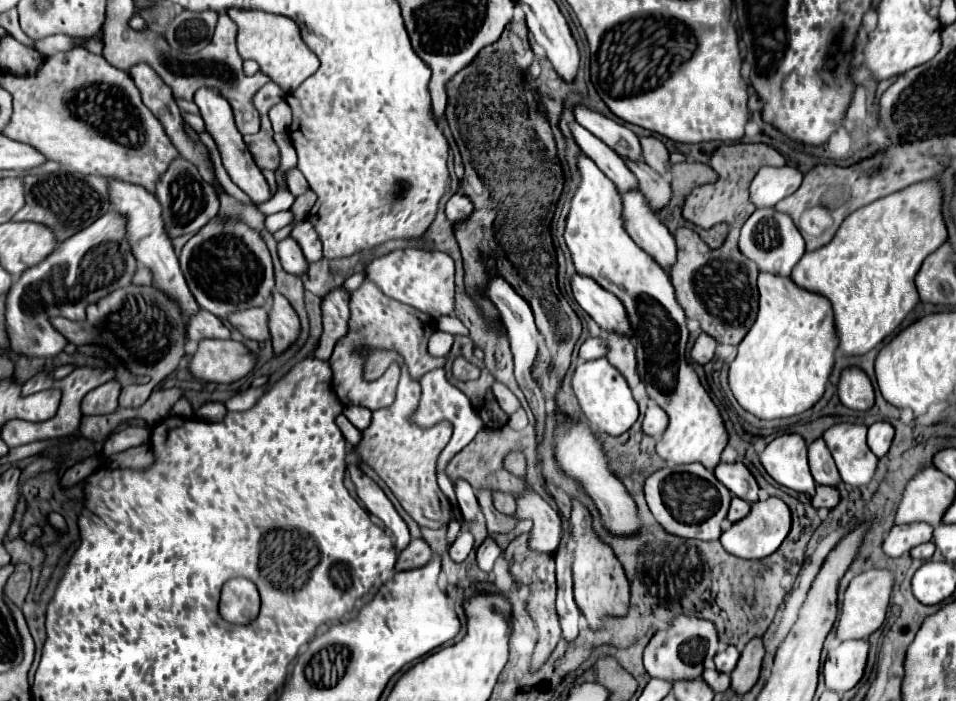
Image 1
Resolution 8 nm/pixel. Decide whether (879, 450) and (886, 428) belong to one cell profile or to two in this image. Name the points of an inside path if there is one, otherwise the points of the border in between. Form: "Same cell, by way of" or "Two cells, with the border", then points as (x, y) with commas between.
Same cell, by way of (879, 439)

